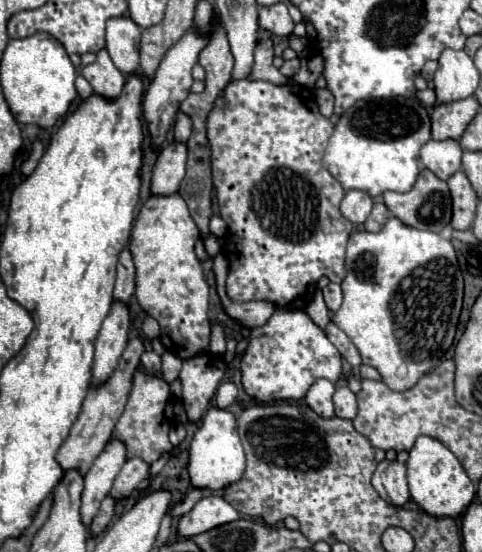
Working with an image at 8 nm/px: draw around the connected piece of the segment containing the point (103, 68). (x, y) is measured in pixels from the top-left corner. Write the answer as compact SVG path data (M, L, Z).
M104 48L96 54L94 64L84 66L82 76L92 84L96 94L106 96L106 98L120 96L124 80L126 80L126 76L114 66L114 62L110 60L110 56L108 56L108 52Z

